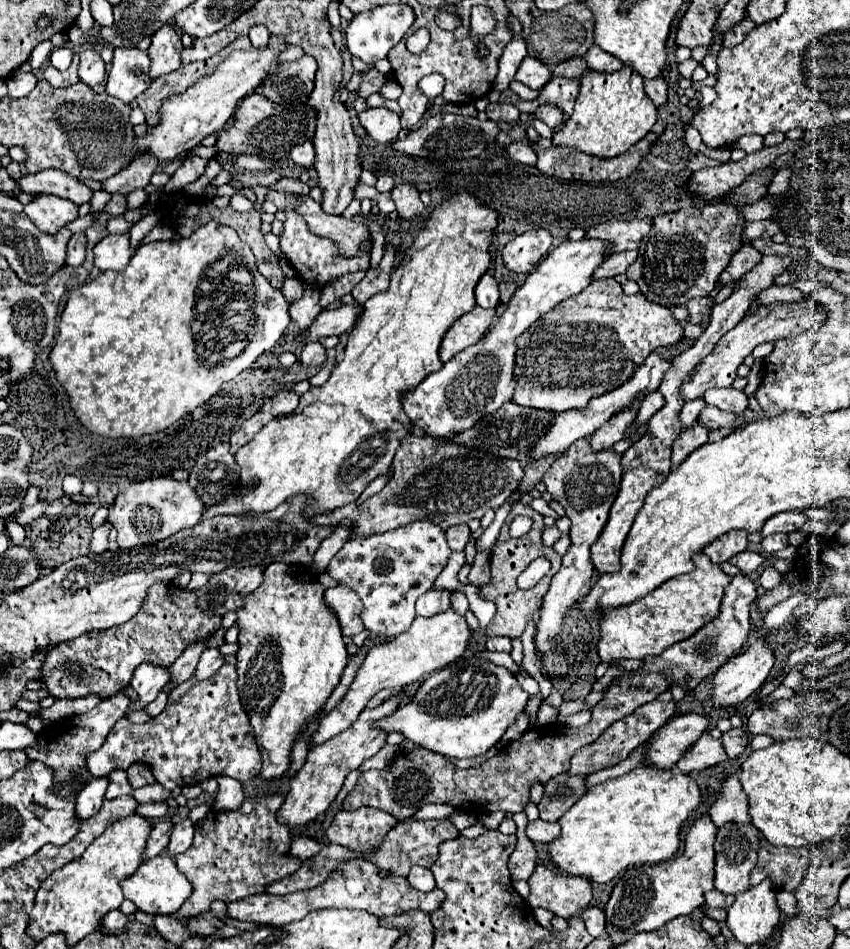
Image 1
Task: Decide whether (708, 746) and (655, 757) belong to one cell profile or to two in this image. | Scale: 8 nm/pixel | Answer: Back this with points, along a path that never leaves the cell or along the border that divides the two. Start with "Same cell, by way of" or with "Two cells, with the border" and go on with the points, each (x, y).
Two cells, with the border (675, 769), (675, 766), (684, 758), (686, 751), (691, 750), (694, 743), (697, 743), (698, 739), (701, 739), (702, 735), (707, 732)

